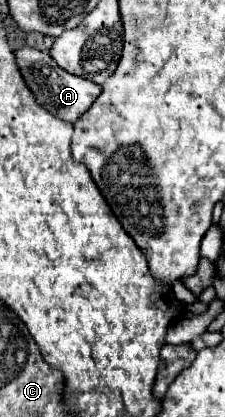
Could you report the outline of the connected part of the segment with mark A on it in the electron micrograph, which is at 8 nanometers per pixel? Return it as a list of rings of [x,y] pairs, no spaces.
[[[24,46],[24,48],[16,50],[16,60],[18,60],[20,72],[22,72],[28,88],[36,96],[38,104],[44,106],[50,114],[54,114],[54,116],[58,116],[58,118],[62,118],[66,122],[74,124],[92,106],[94,98],[98,98],[98,94],[100,94],[98,84],[90,84],[90,80],[86,80],[86,78],[68,74],[58,64],[54,64],[54,60],[52,60],[52,56],[48,52],[40,52],[36,48]]]

